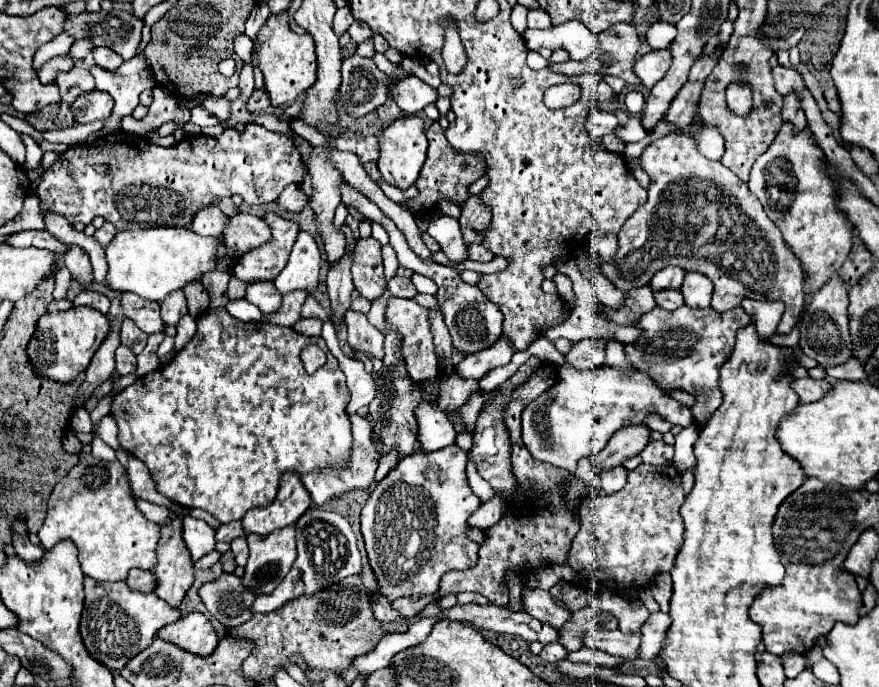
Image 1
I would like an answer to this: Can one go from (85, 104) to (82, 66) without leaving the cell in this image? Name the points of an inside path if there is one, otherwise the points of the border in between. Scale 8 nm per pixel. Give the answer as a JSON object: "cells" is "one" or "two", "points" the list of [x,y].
{"cells":"two","points":[[70,104],[72,104],[78,98],[79,94],[88,91],[95,91],[95,88]]}

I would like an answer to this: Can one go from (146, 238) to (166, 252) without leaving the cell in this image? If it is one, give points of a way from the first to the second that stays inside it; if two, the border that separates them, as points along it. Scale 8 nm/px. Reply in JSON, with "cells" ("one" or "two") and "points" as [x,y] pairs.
{"cells":"one","points":[[156,248]]}

